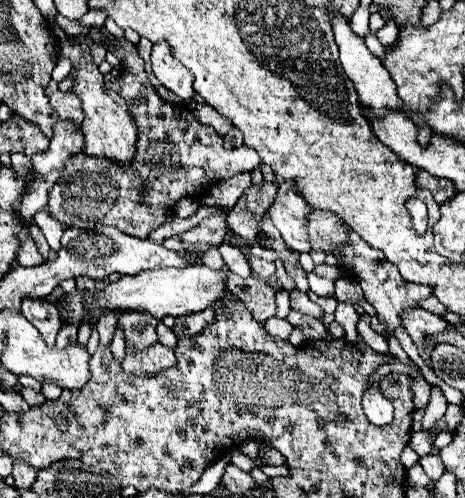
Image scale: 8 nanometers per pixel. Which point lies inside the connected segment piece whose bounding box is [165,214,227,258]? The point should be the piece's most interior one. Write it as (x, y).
(211, 231)

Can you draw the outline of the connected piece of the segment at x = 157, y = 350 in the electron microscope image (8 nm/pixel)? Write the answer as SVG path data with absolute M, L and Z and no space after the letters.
M155 344L153 348L147 348L145 352L127 352L121 368L131 376L157 376L159 372L171 368L175 364L173 350Z

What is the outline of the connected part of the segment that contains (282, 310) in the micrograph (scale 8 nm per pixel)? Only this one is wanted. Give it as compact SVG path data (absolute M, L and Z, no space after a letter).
M279 290L277 292L277 316L285 318L289 314L289 292L287 290Z

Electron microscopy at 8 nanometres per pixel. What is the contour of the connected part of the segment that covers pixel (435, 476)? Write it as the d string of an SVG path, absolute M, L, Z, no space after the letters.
M427 454L427 456L423 456L419 462L421 462L423 470L427 472L427 476L429 476L433 482L437 482L437 480L441 478L441 474L445 472L445 466L441 464L439 454Z

